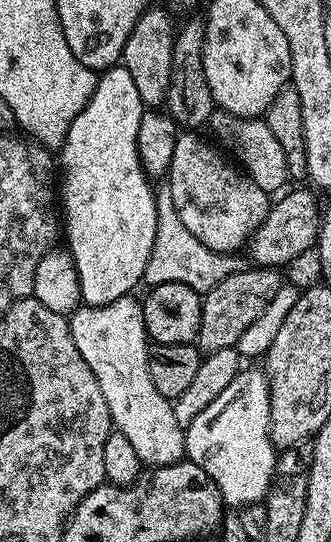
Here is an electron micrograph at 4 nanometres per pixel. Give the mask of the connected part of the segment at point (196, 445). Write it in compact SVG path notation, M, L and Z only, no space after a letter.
M242 368L215 403L199 411L184 430L186 458L211 475L226 506L264 502L278 454L269 438L269 382L260 368Z

